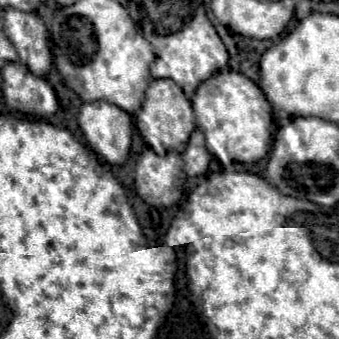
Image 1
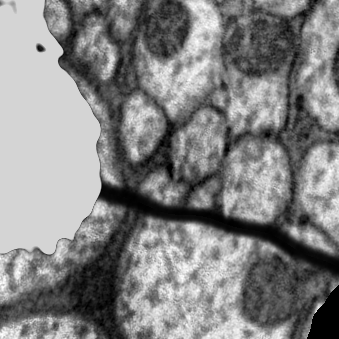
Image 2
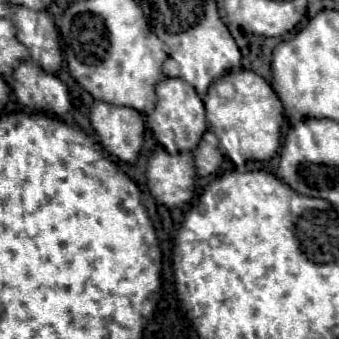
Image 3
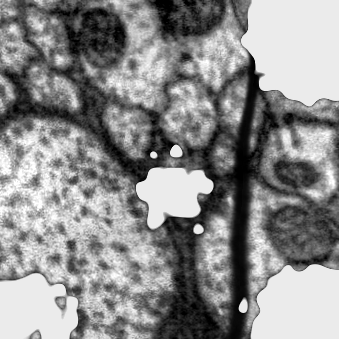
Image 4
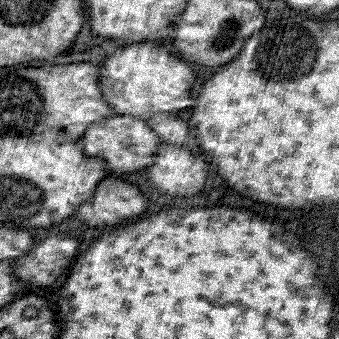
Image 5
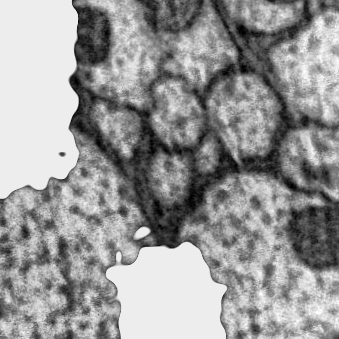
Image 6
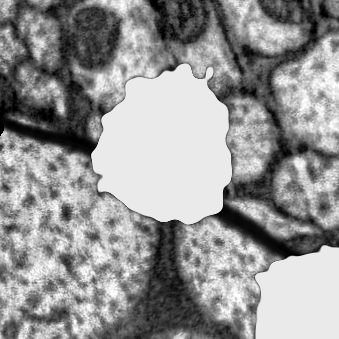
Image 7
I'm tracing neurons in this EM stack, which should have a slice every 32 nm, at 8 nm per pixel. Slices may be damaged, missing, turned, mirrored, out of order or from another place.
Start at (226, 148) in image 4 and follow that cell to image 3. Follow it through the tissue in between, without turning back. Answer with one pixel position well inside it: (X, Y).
(208, 157)

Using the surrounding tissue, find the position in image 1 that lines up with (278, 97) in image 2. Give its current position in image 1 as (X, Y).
(208, 37)

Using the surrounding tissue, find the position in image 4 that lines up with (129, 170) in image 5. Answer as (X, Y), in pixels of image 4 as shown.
(164, 133)

